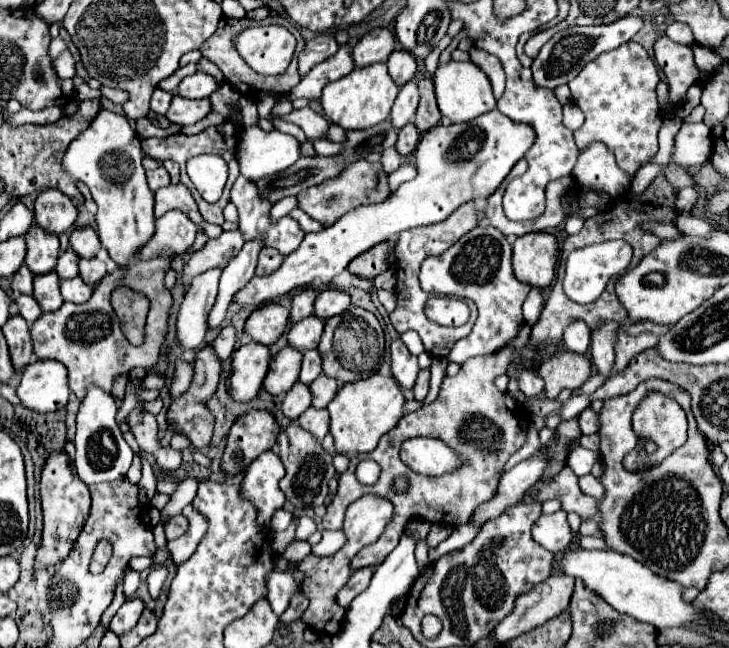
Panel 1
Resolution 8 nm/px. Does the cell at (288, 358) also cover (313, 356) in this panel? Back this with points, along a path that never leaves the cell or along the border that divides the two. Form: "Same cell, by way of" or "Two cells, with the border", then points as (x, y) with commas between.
Two cells, with the border (298, 380), (303, 360), (303, 354)

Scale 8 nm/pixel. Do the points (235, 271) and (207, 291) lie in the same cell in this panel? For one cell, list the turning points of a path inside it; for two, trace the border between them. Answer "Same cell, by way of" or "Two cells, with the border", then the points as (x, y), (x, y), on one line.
Two cells, with the border (210, 329), (208, 324), (209, 313), (211, 313), (216, 303), (216, 298), (218, 295), (218, 280), (220, 280), (222, 270)

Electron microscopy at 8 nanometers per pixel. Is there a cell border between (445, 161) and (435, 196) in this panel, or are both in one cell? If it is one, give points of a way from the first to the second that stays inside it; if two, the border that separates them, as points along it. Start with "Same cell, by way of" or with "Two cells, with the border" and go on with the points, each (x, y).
Same cell, by way of (447, 179)

